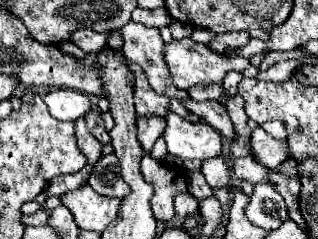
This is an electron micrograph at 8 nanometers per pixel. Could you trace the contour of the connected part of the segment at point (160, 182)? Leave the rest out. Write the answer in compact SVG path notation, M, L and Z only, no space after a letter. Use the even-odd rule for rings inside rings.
M144 155L140 164L140 171L144 181L154 185L154 197L150 201L154 217L158 221L170 221L174 217L174 197L176 193L188 191L188 177L186 173L178 173L162 165L160 161Z

